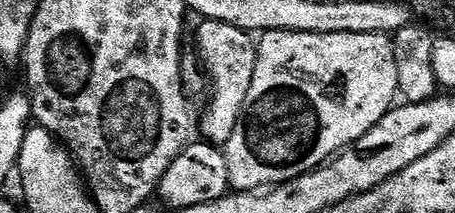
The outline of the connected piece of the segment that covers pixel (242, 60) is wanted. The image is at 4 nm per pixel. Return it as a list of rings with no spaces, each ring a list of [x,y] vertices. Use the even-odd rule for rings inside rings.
[[[202,19],[199,24],[196,51],[212,80],[212,93],[214,89],[210,108],[202,115],[201,138],[207,143],[225,145],[232,133],[236,133],[236,125],[242,122],[248,85],[252,85],[252,73],[256,69],[258,48],[251,32],[241,31],[236,25],[228,25],[215,19]]]

